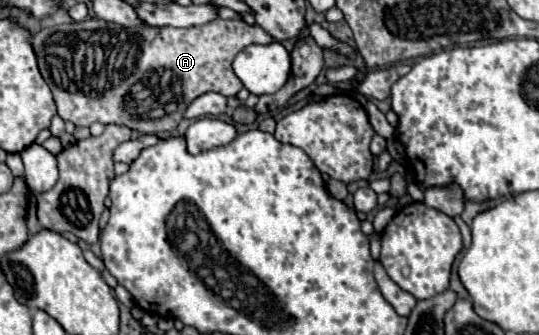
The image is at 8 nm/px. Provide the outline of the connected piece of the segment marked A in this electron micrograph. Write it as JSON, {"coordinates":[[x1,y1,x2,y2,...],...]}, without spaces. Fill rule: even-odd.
{"coordinates":[[89,18,83,22,69,22,69,24,59,24,59,26,49,26,39,30,37,34,31,36,31,46,35,50,37,56,37,64,39,64,39,72,43,76,43,80,47,82,47,86,53,92,55,104,57,104,57,112,65,122,73,122,75,126,91,126,93,122,101,122,101,124,119,124,119,126,127,126,131,130,139,130,141,134,157,134,157,132,173,132,177,128,177,124,183,120,183,112,187,110,187,106,201,94,205,92,219,92,223,96,235,96,241,88,243,82,235,76,233,72,233,58,247,46,251,44,271,44,273,38,261,28,261,26,249,26,243,20,223,20,223,18,215,18,215,22,203,24,203,26,191,26,191,28,173,28,173,26,139,26,139,30,131,30,125,26,115,26,113,22,103,22,99,18]]}

